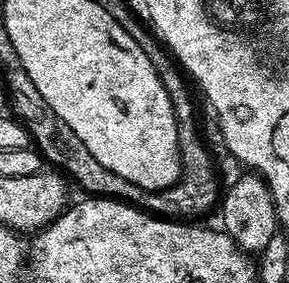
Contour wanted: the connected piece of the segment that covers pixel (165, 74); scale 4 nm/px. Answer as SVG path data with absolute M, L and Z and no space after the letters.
M139 18L134 20L132 27L126 28L126 33L130 33L130 37L134 37L134 41L138 41L138 45L142 45L142 53L146 53L146 57L150 57L162 85L166 85L170 105L174 105L182 164L179 181L164 191L143 191L141 187L135 187L133 183L126 181L126 177L112 175L110 169L106 169L106 165L102 165L98 161L98 157L94 157L94 153L90 153L90 149L86 149L86 145L82 145L82 141L78 141L74 129L70 129L70 125L66 125L66 121L52 123L52 115L24 115L24 123L32 123L32 128L28 131L31 142L36 151L53 168L59 169L69 180L72 178L78 186L85 187L88 190L85 192L91 193L93 196L115 197L130 207L139 207L140 210L157 217L171 217L176 221L184 221L192 217L188 215L200 215L203 211L210 210L212 206L213 210L217 206L222 183L220 187L219 181L216 180L216 167L212 164L212 155L208 152L207 145L200 140L200 131L196 128L196 107L192 104L191 93L188 92L189 80L182 74L181 68L174 62L173 56L169 54L164 44Z

